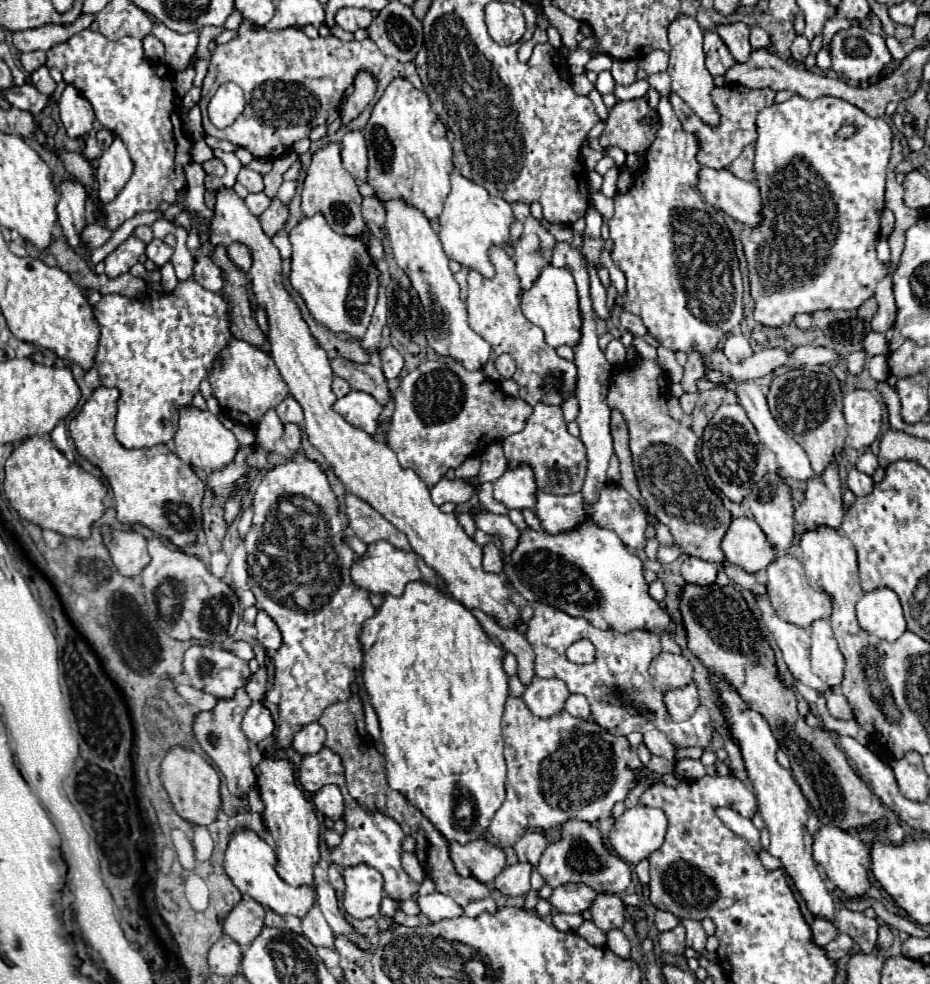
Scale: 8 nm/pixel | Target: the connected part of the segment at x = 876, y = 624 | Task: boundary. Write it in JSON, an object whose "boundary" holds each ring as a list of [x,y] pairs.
{"boundary":[[[889,587],[865,593],[857,603],[857,621],[865,631],[885,641],[895,641],[907,631],[899,597]]]}

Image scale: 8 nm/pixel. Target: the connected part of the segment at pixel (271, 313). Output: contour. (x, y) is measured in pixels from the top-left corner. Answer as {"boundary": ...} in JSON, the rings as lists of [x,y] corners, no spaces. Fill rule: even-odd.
{"boundary":[[[219,189],[215,217],[211,219],[211,243],[227,247],[233,241],[251,247],[255,255],[249,279],[253,285],[257,307],[263,307],[267,313],[269,353],[283,381],[287,383],[289,393],[303,407],[305,433],[311,445],[323,453],[323,457],[329,461],[335,475],[349,493],[367,501],[375,511],[379,511],[387,521],[391,521],[401,533],[407,535],[413,551],[421,555],[423,561],[445,579],[447,591],[455,601],[463,603],[467,609],[477,607],[493,615],[503,627],[515,627],[513,621],[517,619],[519,609],[511,601],[511,587],[505,583],[503,575],[491,575],[483,571],[483,549],[457,523],[457,514],[468,512],[479,505],[477,495],[457,505],[451,515],[443,513],[439,507],[433,505],[427,485],[417,477],[415,471],[403,469],[399,465],[397,455],[389,449],[387,443],[377,441],[365,431],[349,425],[339,413],[333,411],[333,403],[337,401],[337,397],[331,391],[331,361],[319,341],[311,335],[309,325],[303,321],[295,299],[287,293],[283,283],[277,283],[277,277],[281,277],[279,249],[273,245],[271,237],[263,233],[259,219],[251,215],[245,201],[233,189]]]}

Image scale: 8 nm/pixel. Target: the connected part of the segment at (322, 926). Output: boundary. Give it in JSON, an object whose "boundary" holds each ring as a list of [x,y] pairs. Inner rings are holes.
{"boundary":[[[315,905],[307,917],[301,919],[303,925],[303,935],[315,945],[315,947],[325,947],[325,949],[335,949],[335,935],[327,921],[323,919],[323,913]]]}

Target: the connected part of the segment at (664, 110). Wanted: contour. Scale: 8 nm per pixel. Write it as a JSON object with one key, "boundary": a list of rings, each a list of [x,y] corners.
{"boundary":[[[653,73],[653,75],[649,75],[647,81],[649,81],[649,85],[655,87],[655,89],[659,91],[659,95],[661,95],[659,105],[657,105],[657,111],[659,111],[659,117],[661,117],[661,129],[657,131],[657,137],[655,137],[653,145],[651,145],[651,147],[647,149],[647,153],[645,153],[645,169],[639,171],[639,173],[635,175],[633,187],[631,187],[627,193],[617,193],[617,195],[613,197],[613,201],[615,201],[615,215],[613,215],[613,219],[609,221],[609,231],[611,231],[611,239],[613,239],[615,247],[613,247],[611,259],[613,259],[613,263],[625,273],[625,279],[627,279],[627,295],[625,295],[625,297],[619,297],[619,299],[617,299],[617,305],[623,307],[625,311],[631,311],[631,313],[639,315],[639,317],[643,319],[645,327],[649,329],[649,333],[651,333],[663,347],[667,347],[667,349],[671,349],[671,351],[685,351],[685,353],[689,353],[693,347],[697,347],[699,351],[703,351],[703,355],[709,355],[709,353],[717,347],[719,339],[721,339],[725,333],[729,333],[729,331],[733,331],[735,327],[739,327],[741,317],[743,317],[743,279],[741,279],[741,271],[739,271],[739,261],[737,261],[737,255],[735,255],[735,245],[733,245],[729,227],[725,225],[725,219],[723,219],[725,213],[719,211],[719,209],[715,209],[713,205],[705,203],[705,201],[701,199],[701,195],[699,195],[699,189],[697,189],[697,183],[699,183],[699,169],[701,169],[701,165],[699,165],[699,161],[697,161],[699,139],[697,139],[693,133],[683,131],[683,127],[681,127],[681,123],[679,123],[679,119],[677,119],[677,115],[675,115],[675,111],[673,111],[669,99],[667,99],[667,97],[671,95],[671,77],[669,77],[669,73]]]}

